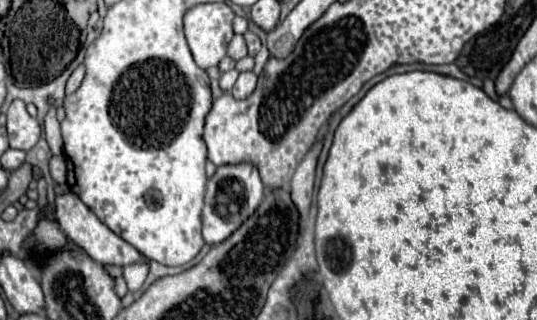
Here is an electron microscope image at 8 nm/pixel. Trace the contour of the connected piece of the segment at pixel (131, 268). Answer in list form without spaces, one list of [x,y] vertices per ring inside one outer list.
[[[138,261],[138,263],[130,263],[124,267],[124,279],[128,283],[128,289],[130,291],[138,291],[142,287],[142,283],[146,281],[148,277],[148,263],[146,261]]]

